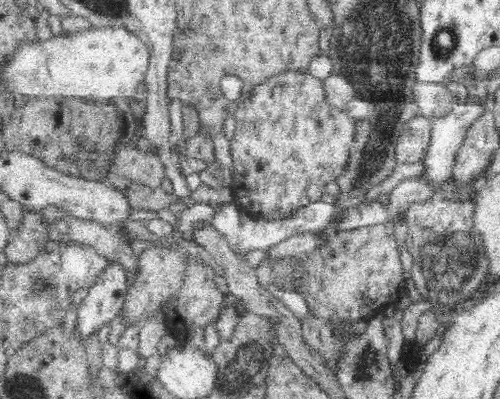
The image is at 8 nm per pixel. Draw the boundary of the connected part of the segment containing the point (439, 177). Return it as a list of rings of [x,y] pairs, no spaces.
[[[454,102],[451,112],[445,114],[445,116],[439,116],[435,118],[431,123],[430,141],[429,146],[426,148],[423,161],[423,174],[421,174],[421,180],[425,180],[437,194],[445,188],[447,180],[452,178],[452,167],[455,154],[462,145],[466,137],[466,130],[470,128],[472,122],[481,116],[483,110],[483,104],[479,102],[466,102],[456,103]]]

